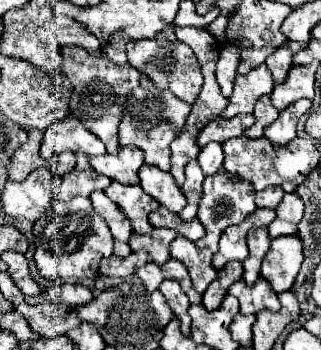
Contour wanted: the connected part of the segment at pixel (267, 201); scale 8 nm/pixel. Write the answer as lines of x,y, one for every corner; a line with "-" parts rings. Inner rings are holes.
268,187
268,189
256,193
256,205
258,207
276,209
278,203
282,201
282,197
284,197
284,189
280,189
280,187

